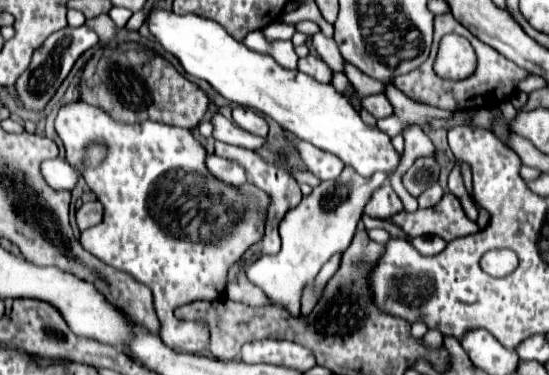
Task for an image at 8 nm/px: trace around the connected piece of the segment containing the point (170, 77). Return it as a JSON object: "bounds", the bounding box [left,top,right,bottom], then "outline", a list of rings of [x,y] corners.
{"bounds":[80,44,210,130],"outline":[[[134,44],[104,48],[92,56],[82,74],[80,100],[102,108],[114,120],[124,124],[154,120],[188,130],[200,124],[210,104],[206,92],[180,76],[170,62],[148,50],[144,52]]]}

